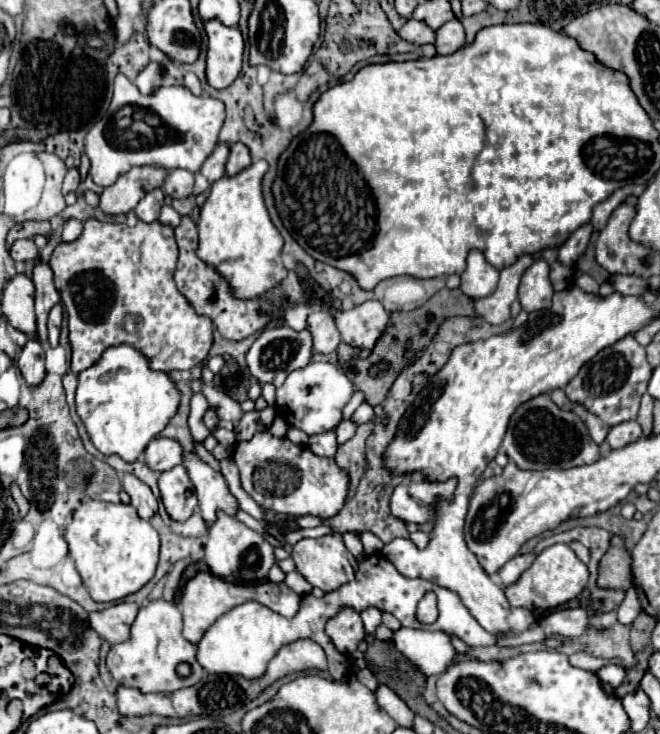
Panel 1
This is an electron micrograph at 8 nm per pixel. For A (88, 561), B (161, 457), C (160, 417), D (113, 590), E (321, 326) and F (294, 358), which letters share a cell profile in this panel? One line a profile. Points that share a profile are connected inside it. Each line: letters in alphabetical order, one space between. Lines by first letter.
A D
B
C
E
F

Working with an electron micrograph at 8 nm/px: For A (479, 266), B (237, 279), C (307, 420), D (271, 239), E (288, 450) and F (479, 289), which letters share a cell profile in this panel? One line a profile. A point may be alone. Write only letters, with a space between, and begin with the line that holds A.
A F
B D
C
E

